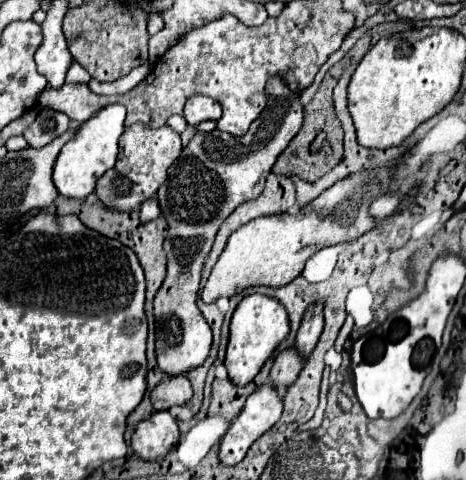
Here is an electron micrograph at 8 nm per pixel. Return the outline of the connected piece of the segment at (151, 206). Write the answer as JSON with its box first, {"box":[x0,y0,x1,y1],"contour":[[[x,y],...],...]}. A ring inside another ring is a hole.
{"box":[141,198,161,222],"contour":[[[149,198],[143,206],[141,206],[141,222],[145,222],[145,220],[153,220],[153,218],[157,218],[161,212],[159,212],[159,202],[157,202],[157,198]]]}

